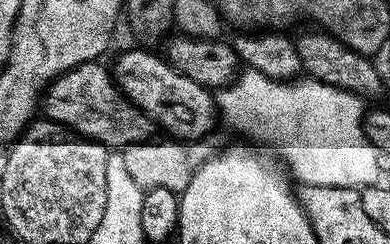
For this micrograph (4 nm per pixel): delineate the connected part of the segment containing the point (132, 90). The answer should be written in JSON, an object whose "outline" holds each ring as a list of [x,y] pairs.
{"outline":[[[150,48],[127,49],[115,61],[113,76],[115,84],[138,107],[147,114],[156,126],[164,129],[164,134],[184,142],[192,143],[203,137],[211,129],[217,118],[217,106],[212,94],[193,79],[181,75],[173,66],[167,64],[162,56],[150,53]]]}

